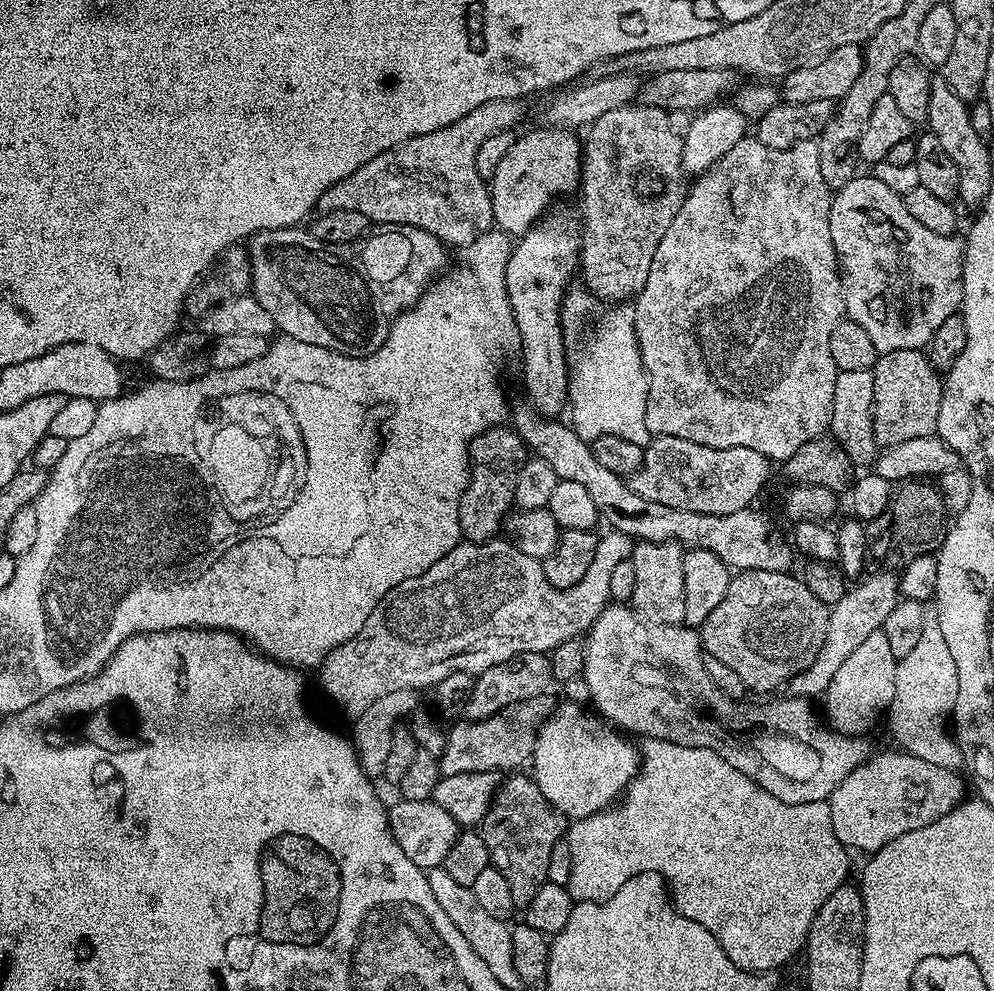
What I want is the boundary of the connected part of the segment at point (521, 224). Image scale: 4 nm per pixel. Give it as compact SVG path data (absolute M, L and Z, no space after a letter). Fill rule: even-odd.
M539 126L533 132L517 135L514 146L507 150L506 156L500 162L492 180L492 219L495 227L501 232L507 232L513 238L519 238L535 226L537 220L553 207L552 196L559 192L577 191L582 180L582 140L576 137L575 131L566 128L551 128Z

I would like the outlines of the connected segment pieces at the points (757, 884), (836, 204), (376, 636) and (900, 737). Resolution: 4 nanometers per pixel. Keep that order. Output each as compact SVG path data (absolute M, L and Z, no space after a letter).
M641 739L638 744L640 753L640 771L636 777L628 783L627 788L622 793L622 799L615 806L609 806L604 811L587 816L581 820L572 820L566 828L566 843L570 846L570 878L567 882L568 892L573 901L602 903L606 898L618 894L622 882L634 878L634 874L643 872L657 872L662 874L670 889L673 904L676 911L681 912L687 920L698 922L710 930L719 938L722 950L744 972L758 972L761 974L772 974L783 964L788 964L797 955L803 953L804 945L808 943L810 926L826 898L834 894L841 884L849 879L848 876L848 856L849 849L844 847L842 842L838 842L838 834L834 834L834 822L830 819L830 806L827 800L818 802L806 802L805 804L791 804L782 802L774 798L762 786L758 786L742 770L734 770L726 758L714 754L709 748L691 748L690 746L678 746L665 740Z
M857 174L846 186L835 189L832 205L830 206L830 238L834 242L836 262L840 269L840 281L844 287L844 310L847 319L858 322L866 334L870 334L870 342L874 342L877 353L893 352L894 350L923 349L930 342L934 330L946 322L946 318L957 315L961 311L964 302L964 246L955 235L943 236L934 234L934 230L926 230L910 210L906 210L904 198L901 193L890 190L886 182L878 182L878 178L871 174Z
M611 530L605 531L605 533L600 536L598 546L594 550L594 559L591 560L590 567L586 570L586 575L579 582L574 582L574 586L570 586L569 588L555 588L554 586L550 586L550 582L546 582L543 563L534 558L530 558L530 554L522 554L522 550L518 550L507 539L497 538L488 540L485 544L473 544L471 542L456 544L454 550L450 550L445 556L438 558L438 562L434 562L434 566L430 566L430 570L426 570L420 576L410 578L406 582L402 582L394 590L390 590L382 598L382 602L378 602L378 606L370 614L370 618L366 618L362 630L358 630L358 634L354 634L354 638L350 638L350 642L342 642L342 646L338 646L328 652L327 656L318 665L321 690L349 718L355 718L362 714L362 710L367 710L370 707L370 702L382 698L382 694L391 694L393 690L406 690L407 688L415 688L417 690L423 690L423 688L431 689L438 682L442 682L442 678L446 678L446 674L454 674L455 672L479 674L490 670L490 666L498 666L498 662L506 662L523 652L543 652L548 654L562 642L583 637L588 629L592 627L593 622L602 614L602 610L607 608L613 599L612 579L615 578L616 571L620 568L620 563L623 560L625 563L631 557L634 547L632 537L626 534Z
M928 614L925 625L922 626L922 636L915 643L914 650L905 657L897 659L896 677L894 678L894 698L890 702L886 713L888 728L897 740L899 747L912 756L922 758L931 764L939 764L941 768L955 769L956 763L961 763L962 757L959 747L953 737L944 729L944 720L951 717L954 706L958 702L958 669L954 667L954 658L950 654L950 646L946 646L946 638L942 638L942 626L938 626L935 614Z

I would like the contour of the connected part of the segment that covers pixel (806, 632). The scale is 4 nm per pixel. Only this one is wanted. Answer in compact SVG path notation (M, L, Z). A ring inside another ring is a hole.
M774 570L736 572L726 590L726 598L722 598L722 602L718 602L718 606L714 606L714 611L706 618L706 622L699 625L698 635L703 651L707 655L718 658L718 662L730 666L730 670L734 670L734 674L738 674L738 678L742 678L744 687L749 693L772 692L775 688L783 689L795 676L801 676L810 666L810 662L814 662L814 658L818 658L818 650L822 650L822 642L826 638L829 609L827 605L818 602L818 598L814 598L814 594L810 594L810 590L805 586L803 579L792 572L775 572Z

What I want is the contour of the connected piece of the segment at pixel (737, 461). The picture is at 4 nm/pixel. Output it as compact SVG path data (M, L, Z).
M657 436L652 443L644 448L644 461L636 473L627 477L628 485L634 490L634 494L642 494L649 502L658 502L662 506L674 506L674 510L694 510L698 514L734 514L734 510L742 510L753 503L752 499L764 488L768 480L768 467L770 461L767 456L758 454L758 450L746 450L746 446L730 446L729 448L715 448L714 446L702 446L698 442L690 442L686 438L670 438L669 436Z

